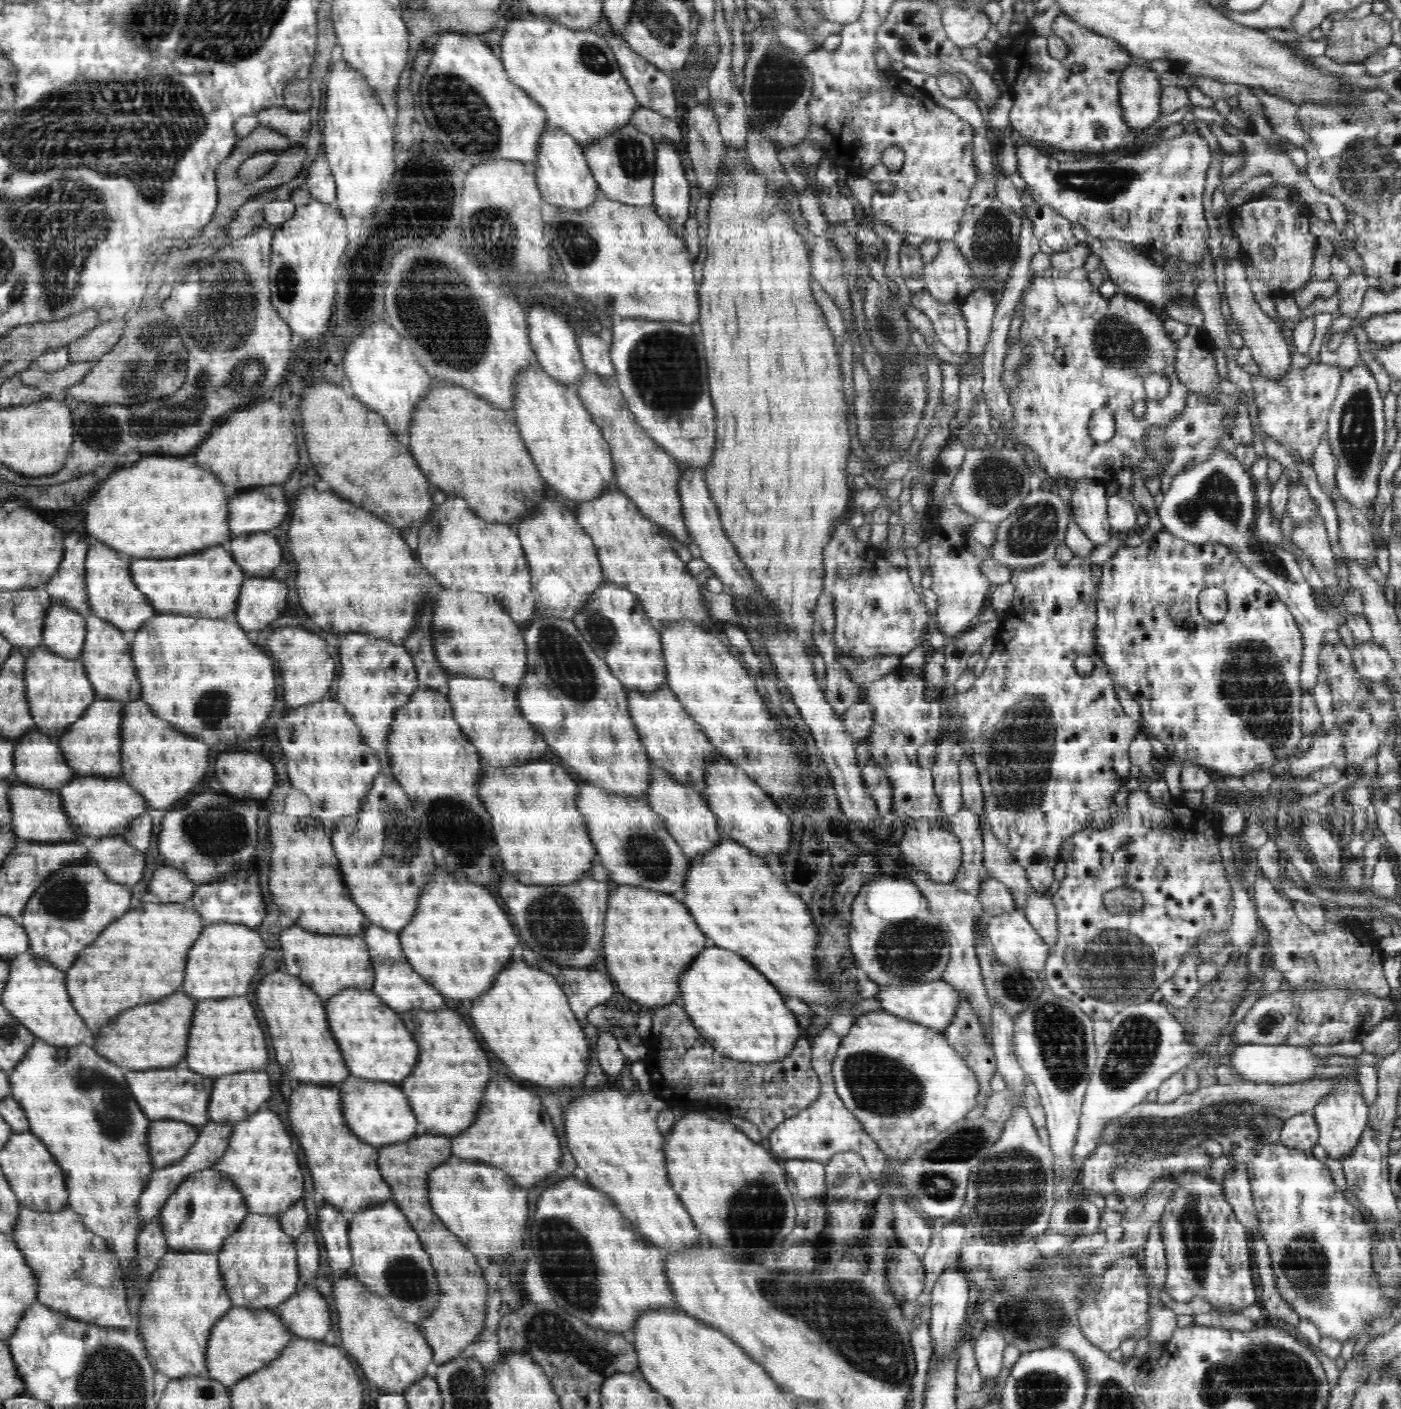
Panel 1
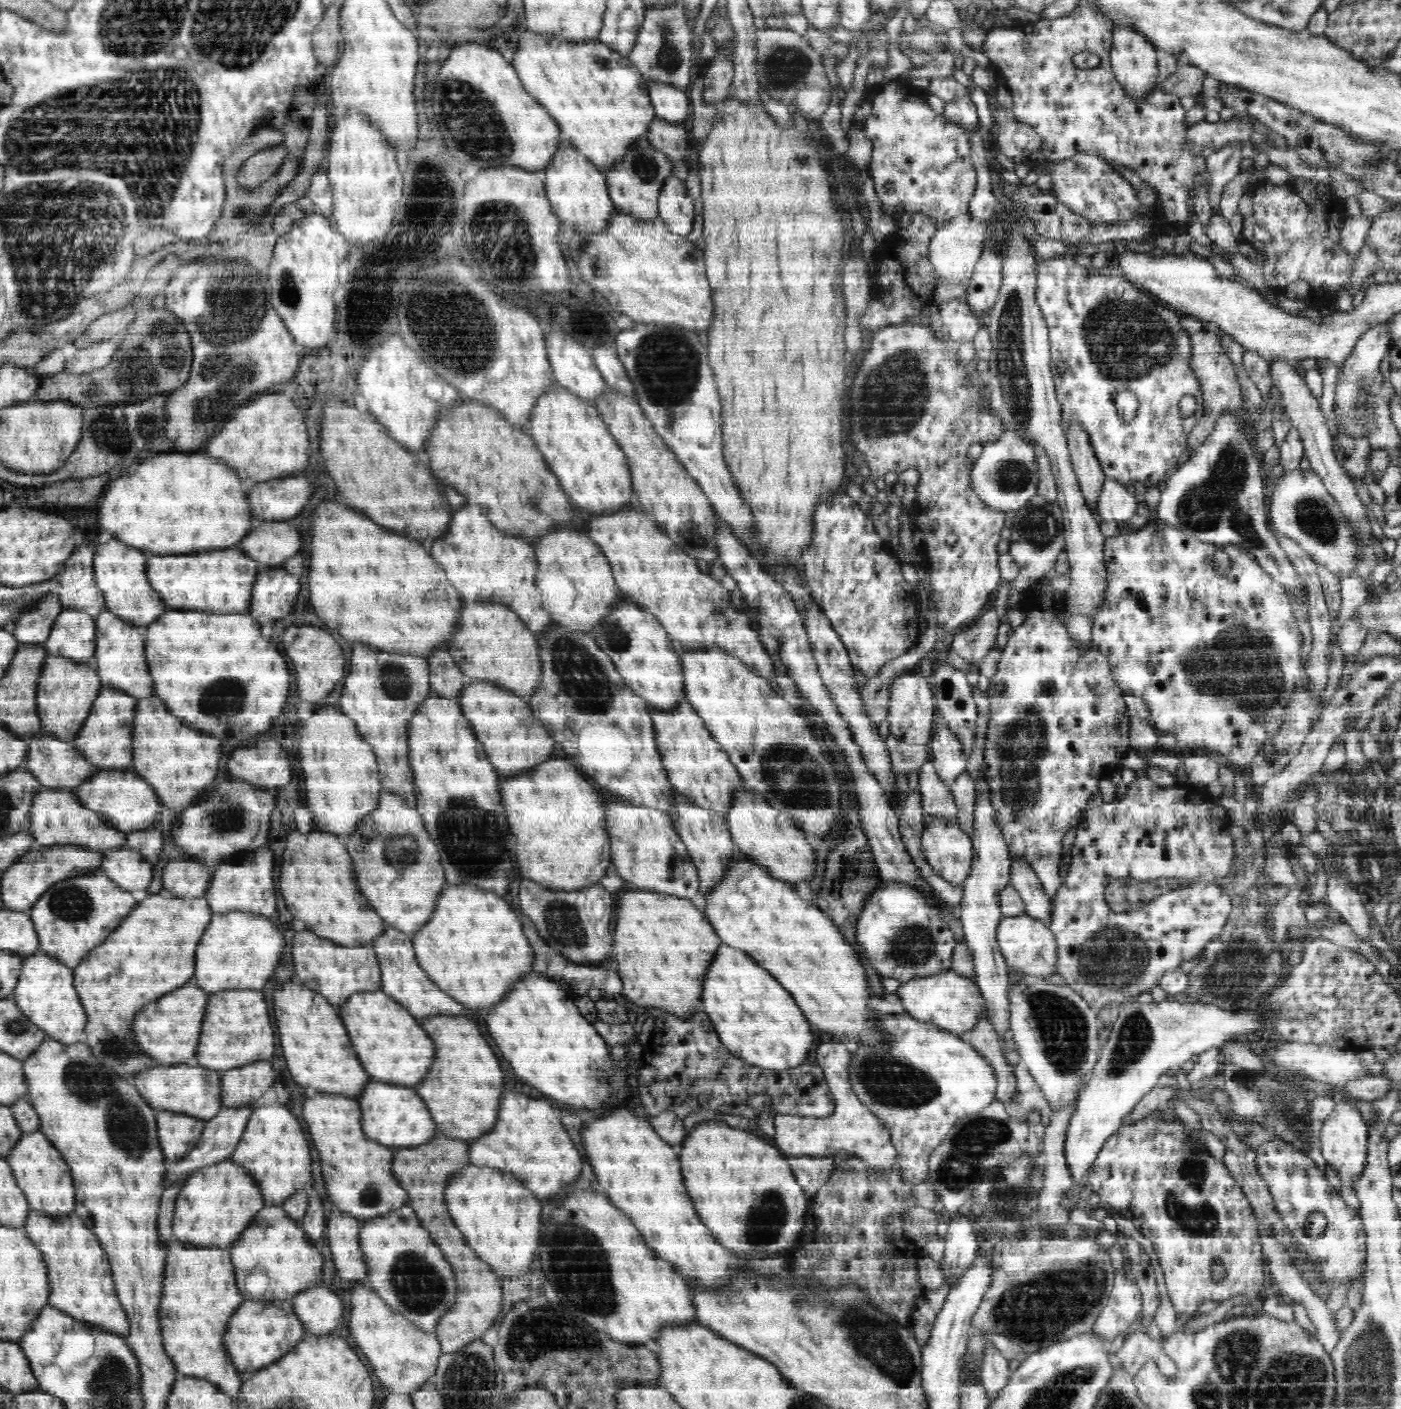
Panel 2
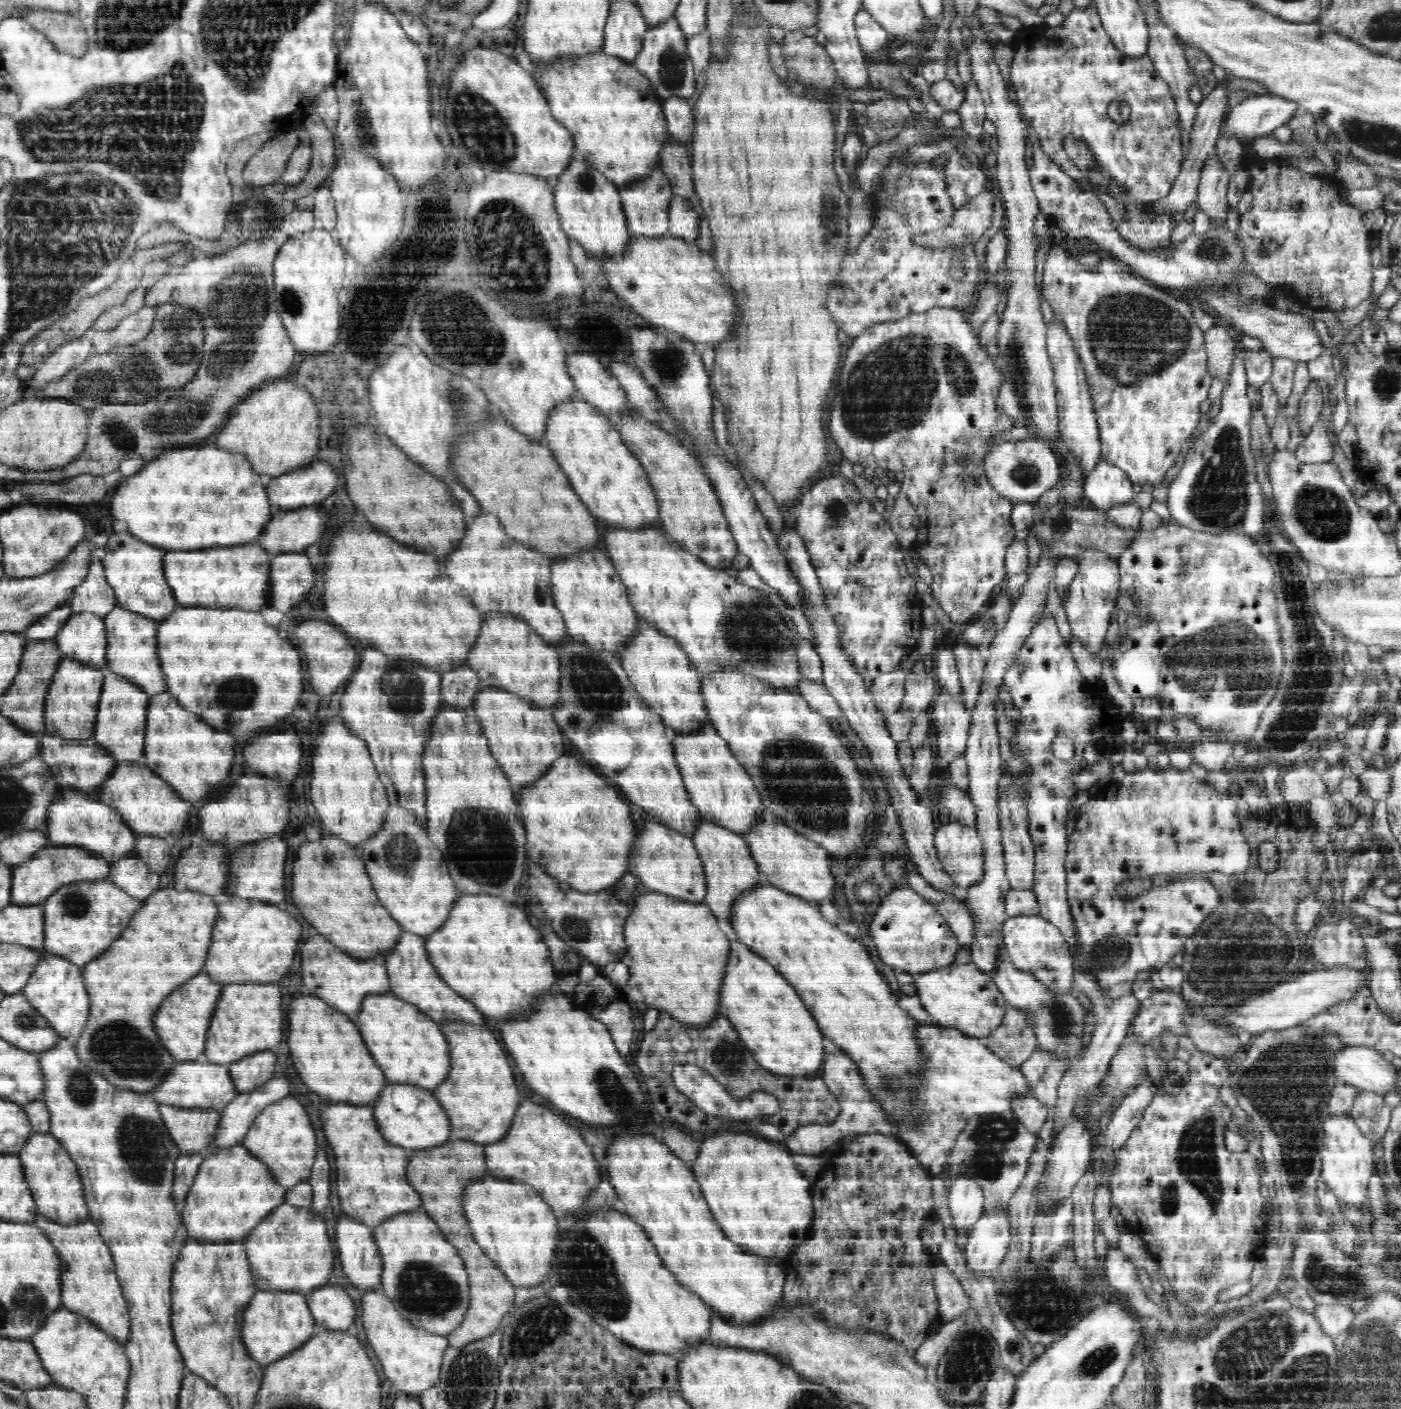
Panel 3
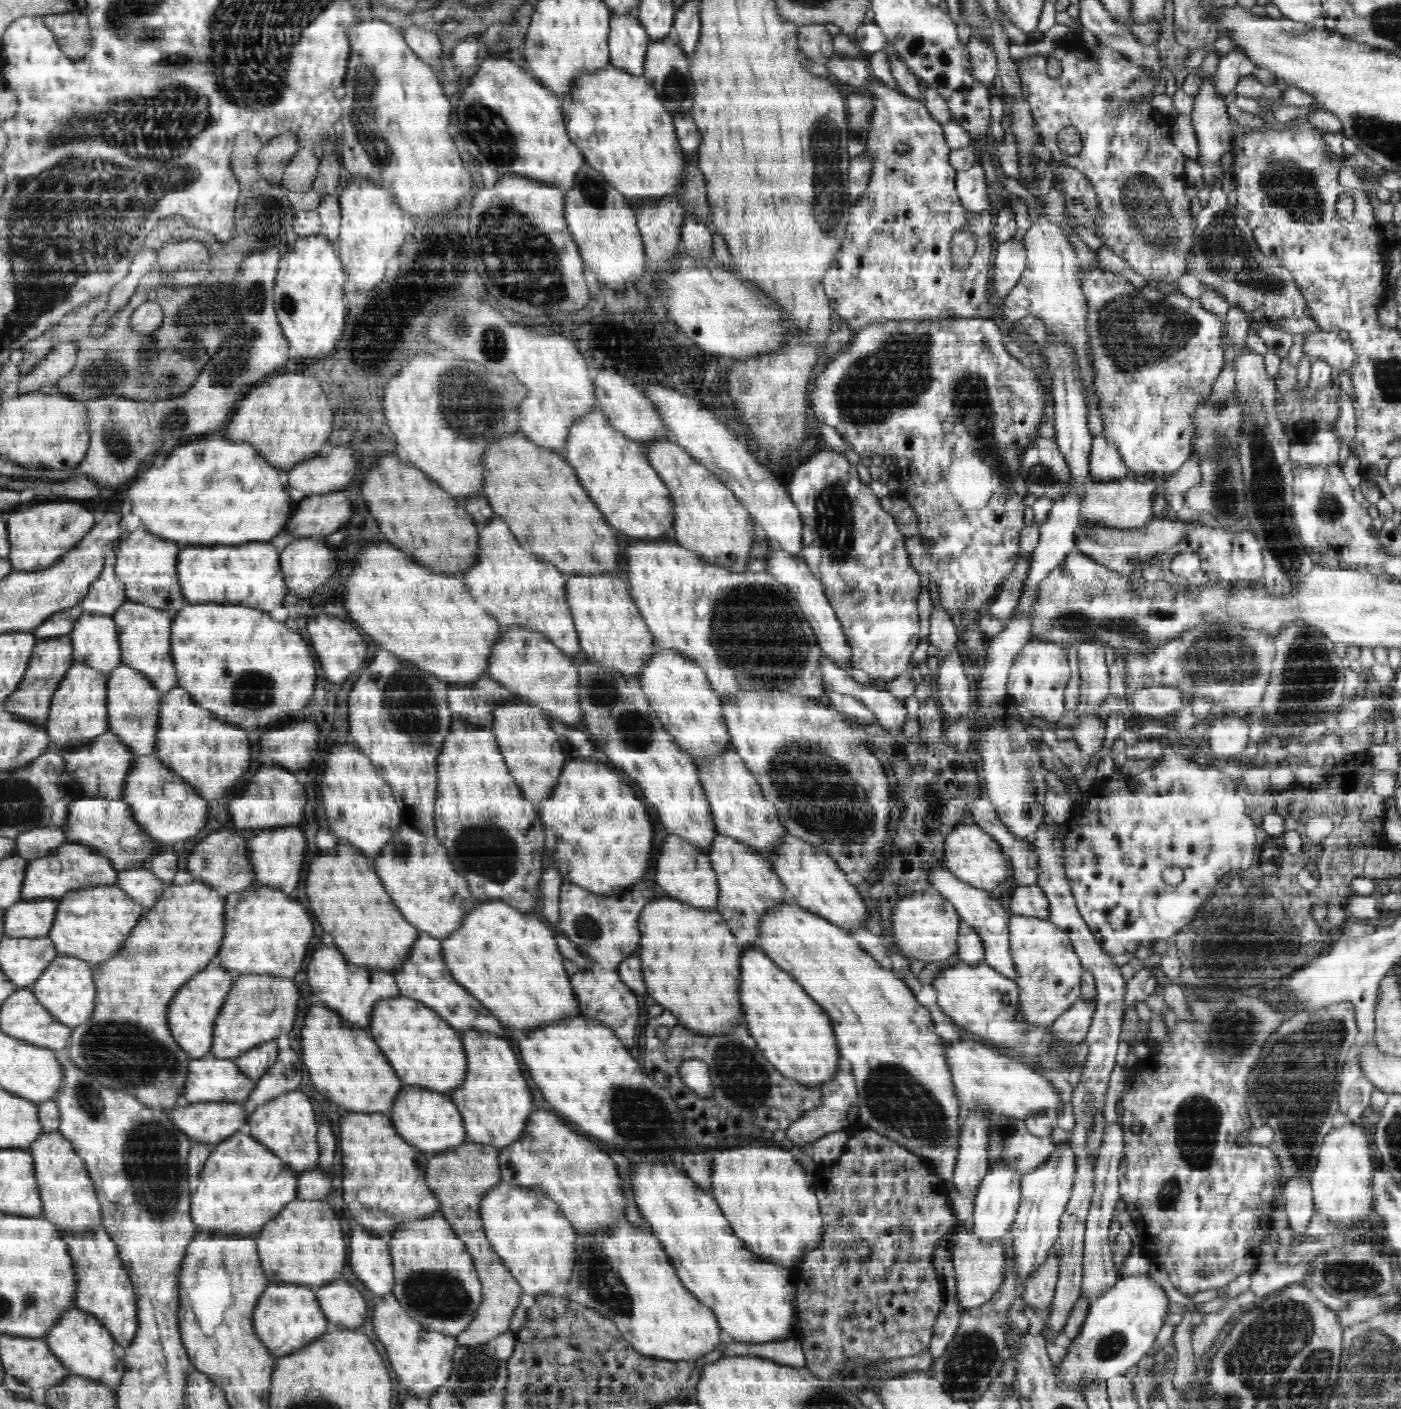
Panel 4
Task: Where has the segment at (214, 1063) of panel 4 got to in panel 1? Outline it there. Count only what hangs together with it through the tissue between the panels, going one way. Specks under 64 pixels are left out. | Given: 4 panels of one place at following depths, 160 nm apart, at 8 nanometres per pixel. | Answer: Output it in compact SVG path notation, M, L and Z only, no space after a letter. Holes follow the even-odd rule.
M180 1066L132 1070L126 1072L125 1076L133 1097L151 1121L180 1120L195 1127L201 1127L209 1122L209 1102L216 1077Z

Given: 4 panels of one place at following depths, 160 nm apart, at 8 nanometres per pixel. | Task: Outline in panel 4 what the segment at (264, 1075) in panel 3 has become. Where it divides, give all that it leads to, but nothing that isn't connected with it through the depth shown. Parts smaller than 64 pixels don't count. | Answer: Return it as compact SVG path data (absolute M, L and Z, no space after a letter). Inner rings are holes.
M266 1042L266 1044L262 1044L260 1048L248 1050L244 1056L237 1056L235 1061L237 1067L240 1068L246 1076L252 1077L252 1079L257 1082L276 1062L276 1056L278 1056L278 1046L276 1046L276 1042Z

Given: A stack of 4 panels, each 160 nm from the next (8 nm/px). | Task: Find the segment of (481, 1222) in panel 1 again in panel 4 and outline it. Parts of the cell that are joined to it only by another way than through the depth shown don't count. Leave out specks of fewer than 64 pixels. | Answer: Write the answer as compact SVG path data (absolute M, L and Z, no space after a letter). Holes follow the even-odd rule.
M502 1182L482 1200L480 1216L493 1251L513 1273L522 1292L544 1294L572 1276L577 1230L543 1191Z

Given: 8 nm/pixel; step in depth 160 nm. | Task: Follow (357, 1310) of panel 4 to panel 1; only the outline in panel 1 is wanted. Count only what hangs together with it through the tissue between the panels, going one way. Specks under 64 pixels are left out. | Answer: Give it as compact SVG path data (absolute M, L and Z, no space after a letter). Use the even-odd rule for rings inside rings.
M300 1290L272 1311L288 1325L292 1336L300 1338L324 1338L332 1328L332 1316L328 1304L318 1291Z

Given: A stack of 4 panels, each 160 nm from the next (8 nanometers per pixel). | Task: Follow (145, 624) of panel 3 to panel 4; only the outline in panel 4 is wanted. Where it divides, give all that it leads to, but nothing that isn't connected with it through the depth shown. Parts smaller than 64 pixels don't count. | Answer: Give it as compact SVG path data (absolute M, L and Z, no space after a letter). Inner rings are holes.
M124 601L122 606L112 615L116 621L117 632L121 643L121 664L129 665L144 673L146 678L153 682L161 692L179 687L180 682L176 678L172 649L172 624L176 618L173 609L154 608L152 605L144 605L140 601Z

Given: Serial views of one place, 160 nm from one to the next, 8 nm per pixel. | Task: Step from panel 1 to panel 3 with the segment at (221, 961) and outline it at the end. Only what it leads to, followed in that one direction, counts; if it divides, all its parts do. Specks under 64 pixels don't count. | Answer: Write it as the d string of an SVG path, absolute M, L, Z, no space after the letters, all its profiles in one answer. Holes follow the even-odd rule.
M232 895L228 901L218 905L218 916L213 928L213 938L209 946L208 959L202 972L208 973L213 980L222 980L221 984L242 984L243 982L261 981L262 983L278 983L288 972L296 956L296 944L300 940L300 924L286 912L268 901L254 900L253 897Z

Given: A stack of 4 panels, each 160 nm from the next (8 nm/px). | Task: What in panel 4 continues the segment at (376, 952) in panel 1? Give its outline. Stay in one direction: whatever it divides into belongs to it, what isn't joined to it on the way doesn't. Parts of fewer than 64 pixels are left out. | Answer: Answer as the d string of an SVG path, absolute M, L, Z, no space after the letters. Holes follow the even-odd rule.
M420 932L422 940L416 940L414 950L410 952L406 963L401 968L394 970L393 975L397 981L397 987L402 996L418 1000L428 1008L434 1009L438 1016L446 1018L446 1022L455 1029L462 1032L470 1030L482 1030L482 1033L492 1032L502 1036L504 1028L500 1022L490 1014L488 1008L484 1008L472 994L468 994L460 984L454 982L454 978L448 972L447 964L444 964L444 954L442 950L443 941L438 937L430 936L426 932Z

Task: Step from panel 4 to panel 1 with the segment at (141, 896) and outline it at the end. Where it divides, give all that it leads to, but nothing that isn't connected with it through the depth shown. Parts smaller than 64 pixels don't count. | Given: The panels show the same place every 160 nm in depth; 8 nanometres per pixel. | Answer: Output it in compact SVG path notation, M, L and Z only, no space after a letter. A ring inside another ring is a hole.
M122 836L99 837L90 854L109 880L132 886L144 874L144 856Z

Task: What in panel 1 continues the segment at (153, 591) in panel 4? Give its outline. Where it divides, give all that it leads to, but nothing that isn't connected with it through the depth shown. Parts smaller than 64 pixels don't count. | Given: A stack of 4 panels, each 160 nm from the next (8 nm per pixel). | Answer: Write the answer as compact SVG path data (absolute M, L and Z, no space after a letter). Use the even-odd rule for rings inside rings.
M96 544L91 546L87 552L85 560L85 585L86 592L89 595L89 604L93 609L93 613L108 620L110 624L116 625L122 631L135 630L137 631L148 619L152 619L157 614L153 605L148 603L148 597L136 585L132 577L132 569L130 566L130 558L122 552L116 552L104 544Z

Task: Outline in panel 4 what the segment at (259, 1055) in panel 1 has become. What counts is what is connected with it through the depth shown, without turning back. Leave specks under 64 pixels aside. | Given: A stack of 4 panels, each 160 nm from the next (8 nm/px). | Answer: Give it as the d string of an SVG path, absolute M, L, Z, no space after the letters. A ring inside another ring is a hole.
M255 973L264 974L264 976L254 976L254 974L242 974L235 980L229 995L226 997L225 1003L222 1005L222 1012L215 1020L216 1026L213 1030L214 1044L212 1044L212 1057L222 1059L235 1059L240 1054L248 1052L246 1048L254 1048L258 1044L264 1044L266 1040L276 1040L280 1034L290 1032L296 1020L296 1002L298 1002L298 988L288 977L268 976L270 973Z

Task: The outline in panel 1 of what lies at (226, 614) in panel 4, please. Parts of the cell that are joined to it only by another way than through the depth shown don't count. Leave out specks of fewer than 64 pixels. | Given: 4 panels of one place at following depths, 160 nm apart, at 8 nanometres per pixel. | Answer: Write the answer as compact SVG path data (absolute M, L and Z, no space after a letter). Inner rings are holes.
M158 613L136 631L132 655L138 678L141 678L141 699L150 706L154 714L168 721L178 732L202 738L208 744L220 742L224 738L244 740L254 736L266 722L276 700L274 660L266 652L250 644L244 630L236 622L184 614L186 613Z

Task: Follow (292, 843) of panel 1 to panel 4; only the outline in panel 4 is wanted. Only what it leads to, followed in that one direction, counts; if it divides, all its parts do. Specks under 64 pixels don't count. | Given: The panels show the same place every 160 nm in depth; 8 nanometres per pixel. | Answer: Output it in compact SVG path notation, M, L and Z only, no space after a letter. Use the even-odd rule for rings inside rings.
M338 844L334 847L334 854L320 854L312 858L306 876L306 896L310 908L314 908L314 920L318 920L320 926L334 936L334 946L338 946L346 960L359 967L394 972L406 963L406 954L410 952L410 946L414 946L420 932L400 916L392 904L392 897L384 890L385 885L380 884L378 876L370 870L370 864L372 860L355 847Z

